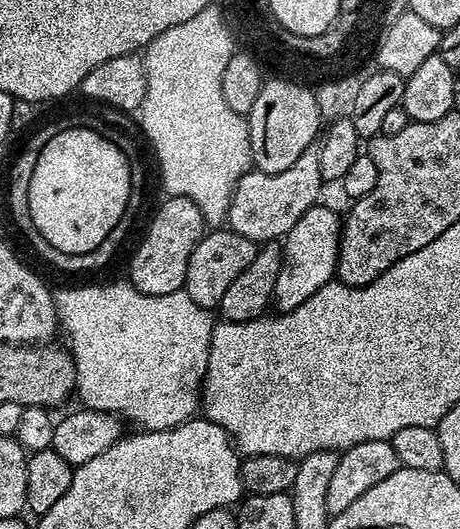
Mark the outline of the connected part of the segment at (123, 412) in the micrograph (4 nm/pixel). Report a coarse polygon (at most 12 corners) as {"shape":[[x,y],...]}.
{"shape":[[56,290],[85,407],[181,426],[213,315],[183,290]]}

